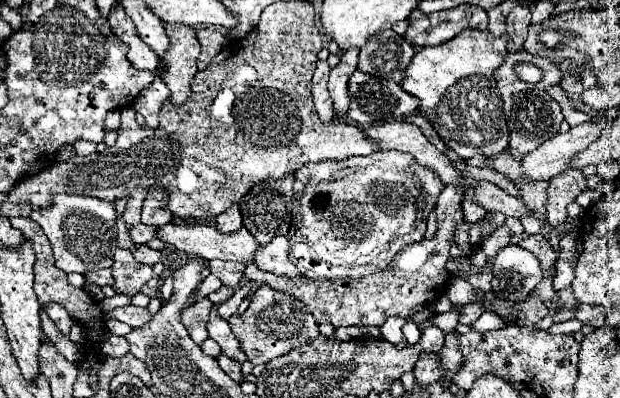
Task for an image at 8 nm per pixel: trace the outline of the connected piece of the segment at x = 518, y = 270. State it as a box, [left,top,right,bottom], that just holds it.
[492,244,544,302]

